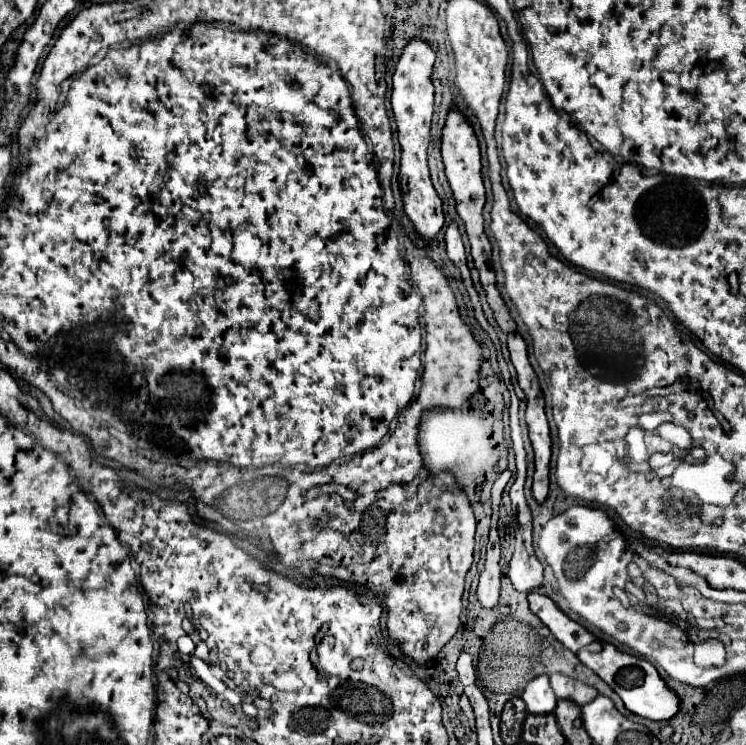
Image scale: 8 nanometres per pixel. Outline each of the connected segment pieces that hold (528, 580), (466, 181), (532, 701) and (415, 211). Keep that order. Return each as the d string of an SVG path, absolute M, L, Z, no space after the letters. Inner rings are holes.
M523 441L515 443L517 477L511 485L511 503L517 505L517 529L515 529L515 553L509 563L509 579L517 591L529 593L543 581L543 565L537 559L531 543L531 509L525 499L525 449Z
M453 107L447 115L445 127L441 131L441 153L445 163L445 175L449 179L449 185L453 189L453 197L457 201L457 213L465 221L467 237L471 241L471 255L475 259L475 267L483 273L489 271L489 259L491 259L491 243L483 231L483 205L485 205L485 187L481 179L481 157L479 157L479 141L475 137L473 127L465 119L457 107Z
M539 675L537 679L531 679L523 691L523 701L527 705L527 711L533 715L545 715L551 713L557 705L557 697L549 685L547 675Z
M413 37L405 45L399 57L399 63L393 75L393 95L391 95L399 143L401 143L399 181L403 191L405 213L413 221L417 233L427 239L435 237L443 227L441 199L431 183L429 167L427 167L427 145L429 145L429 129L431 129L431 117L433 117L433 83L431 83L433 63L435 63L435 53L427 45L427 41L423 41L421 37Z

